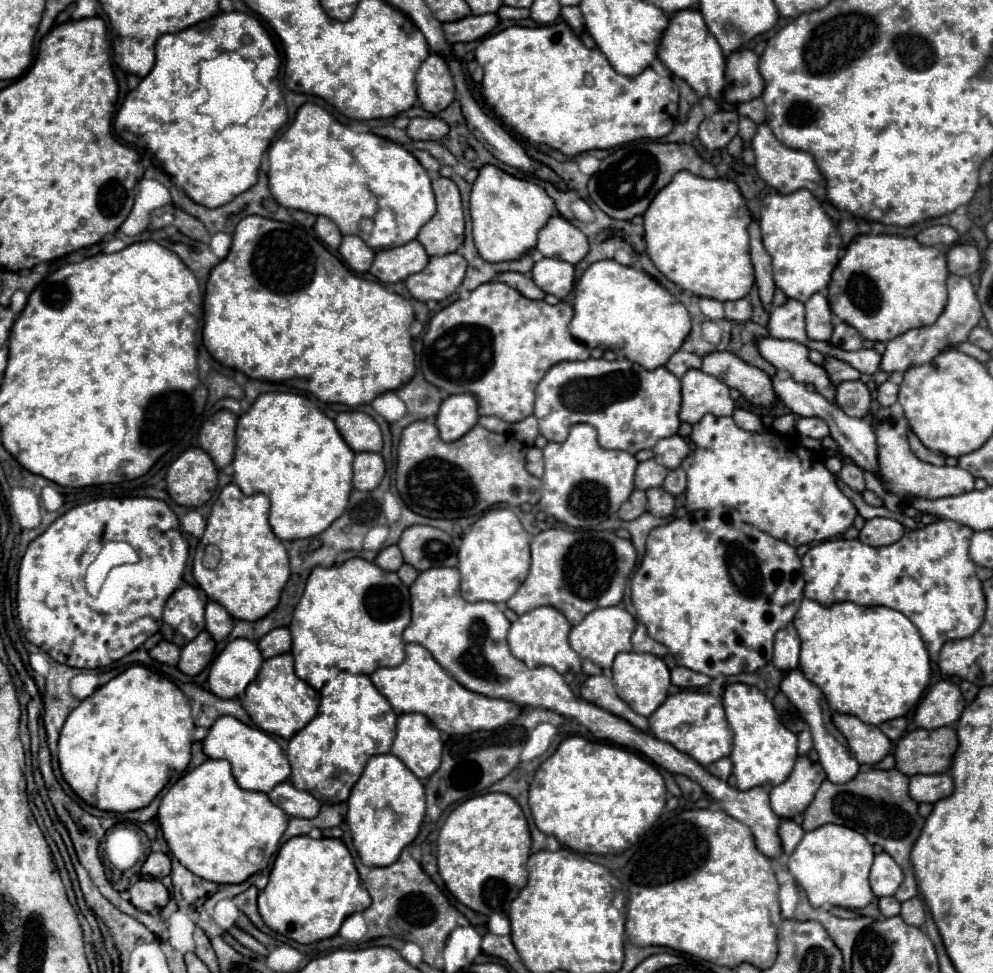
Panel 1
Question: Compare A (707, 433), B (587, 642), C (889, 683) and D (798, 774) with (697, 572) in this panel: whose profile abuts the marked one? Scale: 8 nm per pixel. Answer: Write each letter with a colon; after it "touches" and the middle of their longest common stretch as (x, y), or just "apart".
A: touches (772, 535)
B: touches (634, 617)
C: touches (797, 609)
D: apart

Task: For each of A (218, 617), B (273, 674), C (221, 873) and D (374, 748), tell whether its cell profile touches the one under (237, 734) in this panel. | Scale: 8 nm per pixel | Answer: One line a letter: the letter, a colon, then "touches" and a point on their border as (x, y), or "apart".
A: apart
B: touches (263, 730)
C: touches (234, 776)
D: touches (289, 764)

